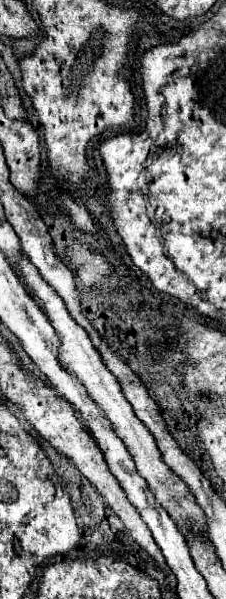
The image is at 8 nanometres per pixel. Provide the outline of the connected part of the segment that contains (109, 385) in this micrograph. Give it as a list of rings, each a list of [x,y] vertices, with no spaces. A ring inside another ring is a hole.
[[[22,257],[20,259],[20,269],[22,273],[26,275],[26,281],[32,289],[34,295],[40,297],[40,301],[44,303],[44,311],[46,311],[46,317],[50,319],[50,323],[54,325],[54,329],[58,331],[58,337],[60,337],[60,359],[62,359],[62,367],[66,367],[66,371],[70,371],[70,375],[76,375],[84,387],[88,389],[90,397],[104,409],[106,417],[110,419],[110,423],[114,425],[118,437],[126,443],[128,451],[132,453],[134,461],[136,461],[136,467],[138,467],[138,473],[148,481],[148,487],[150,491],[154,493],[156,501],[170,513],[170,517],[174,519],[174,523],[178,527],[182,527],[184,519],[190,519],[192,525],[202,533],[206,535],[206,521],[204,521],[204,515],[202,515],[202,509],[198,507],[198,503],[194,501],[194,497],[188,493],[188,487],[170,471],[170,467],[166,467],[166,463],[162,461],[160,453],[158,453],[158,447],[156,447],[156,441],[152,439],[152,435],[146,431],[146,427],[136,419],[130,403],[124,399],[122,391],[120,391],[120,383],[116,381],[116,377],[106,369],[106,365],[102,363],[100,355],[94,351],[88,335],[84,335],[82,327],[78,327],[78,323],[74,323],[74,319],[70,319],[70,313],[66,311],[66,305],[62,303],[62,299],[56,295],[56,291],[52,287],[48,287],[48,283],[44,283],[44,279],[40,279],[38,275],[38,269],[30,263],[30,259]]]

